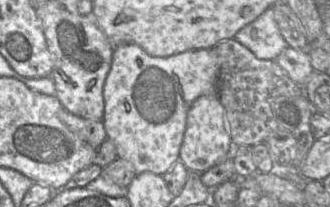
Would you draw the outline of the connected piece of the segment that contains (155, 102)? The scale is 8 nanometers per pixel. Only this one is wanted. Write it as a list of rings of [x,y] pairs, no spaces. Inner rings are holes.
[[[136,44],[115,47],[111,69],[103,87],[103,123],[107,138],[117,149],[118,158],[127,161],[136,175],[142,172],[164,175],[169,171],[180,160],[179,153],[189,109],[199,97],[217,94],[218,73],[218,56],[213,48],[186,51],[171,56],[152,56]]]

